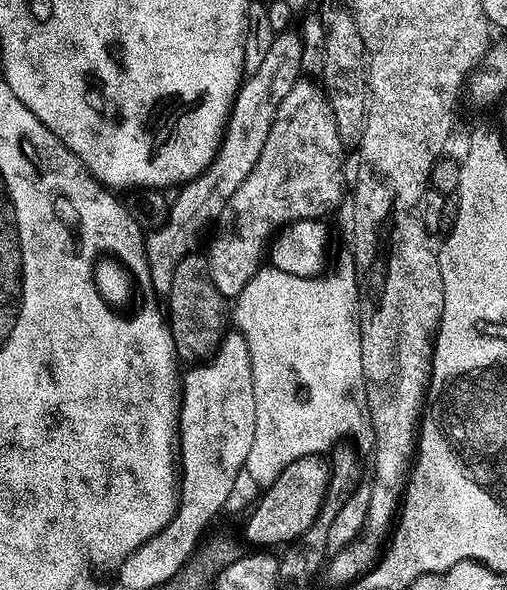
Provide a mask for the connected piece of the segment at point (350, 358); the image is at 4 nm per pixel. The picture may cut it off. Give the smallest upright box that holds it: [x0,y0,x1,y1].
[234,263,363,486]

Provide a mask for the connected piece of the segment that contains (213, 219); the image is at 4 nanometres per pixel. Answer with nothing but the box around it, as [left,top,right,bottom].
[145,68,288,296]

